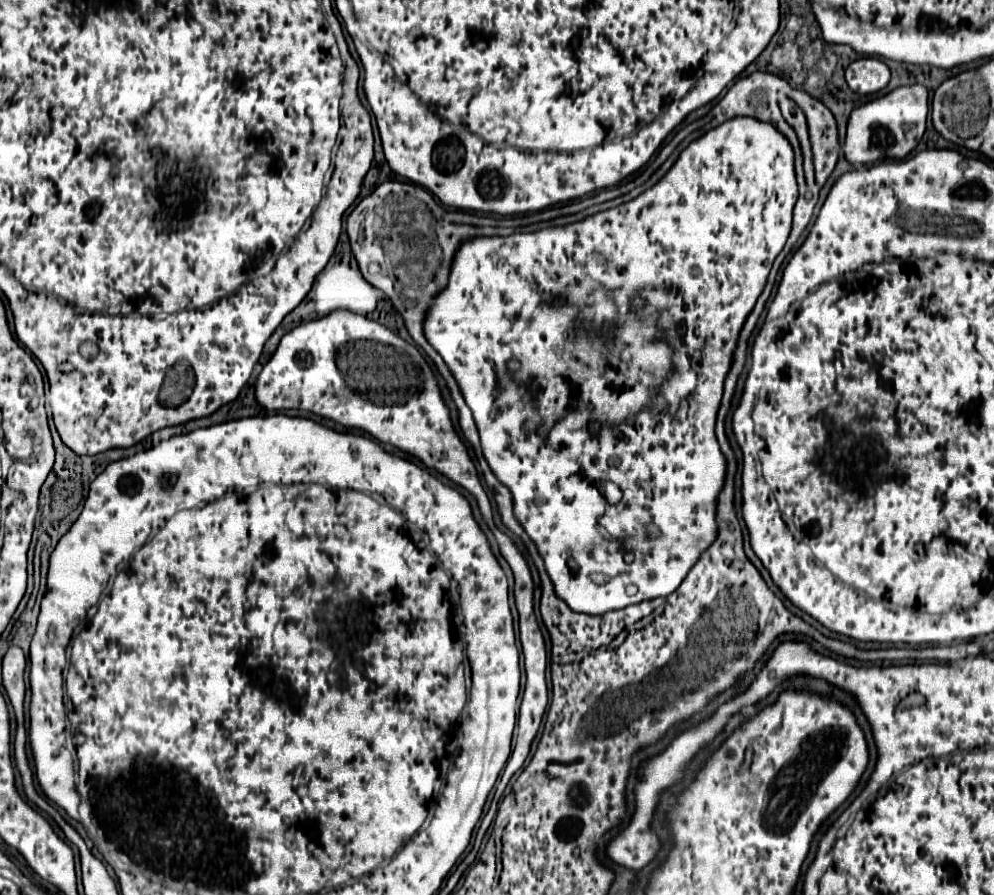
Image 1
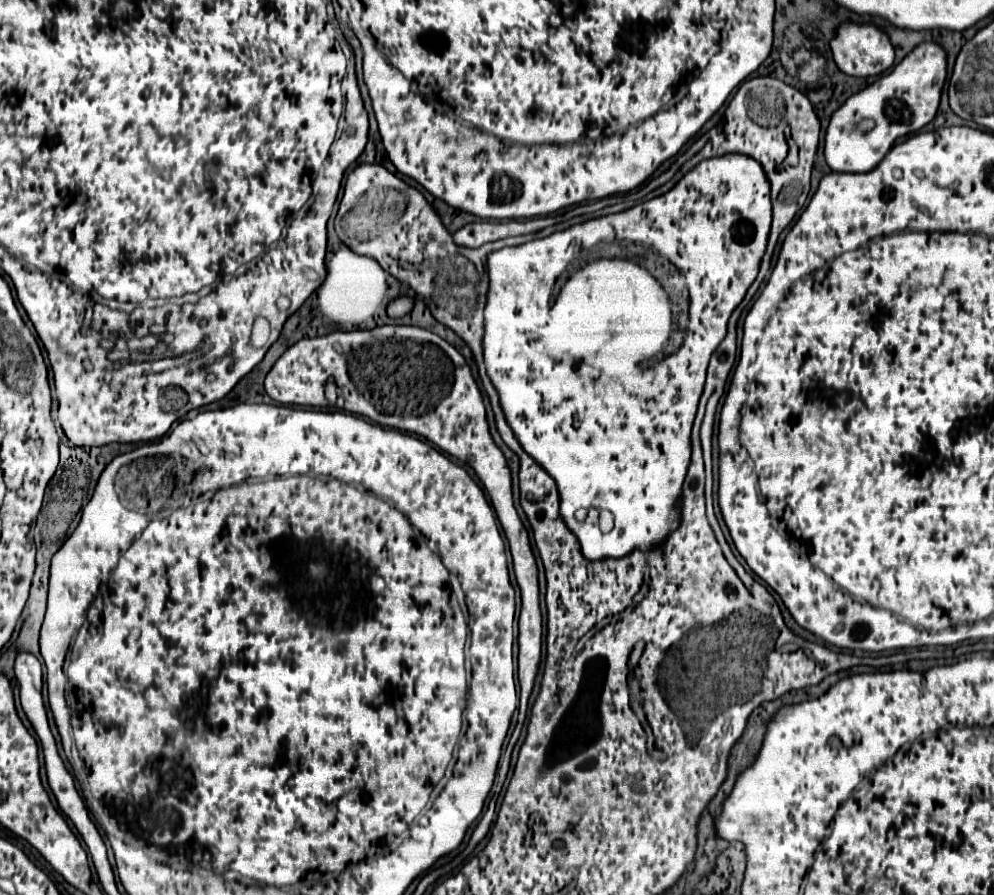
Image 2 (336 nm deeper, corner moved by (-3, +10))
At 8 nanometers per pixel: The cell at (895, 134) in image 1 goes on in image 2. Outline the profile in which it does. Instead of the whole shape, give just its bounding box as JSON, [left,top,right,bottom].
[824,43,946,173]

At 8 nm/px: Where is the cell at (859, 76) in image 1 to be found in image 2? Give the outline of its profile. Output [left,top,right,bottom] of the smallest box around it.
[830,23,894,77]

